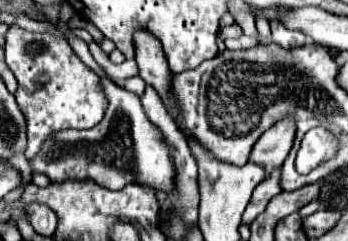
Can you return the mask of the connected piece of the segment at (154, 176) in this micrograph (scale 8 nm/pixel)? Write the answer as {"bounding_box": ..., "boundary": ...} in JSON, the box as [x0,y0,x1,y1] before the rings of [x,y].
{"bounding_box":[31,80,175,194],"boundary":[[[101,80],[101,84],[109,98],[109,108],[101,124],[91,130],[57,132],[31,160],[33,172],[47,174],[51,182],[91,178],[111,190],[121,190],[129,182],[137,182],[155,188],[159,194],[169,194],[173,190],[175,166],[163,134],[147,120],[139,96],[115,86],[111,80]]]}

